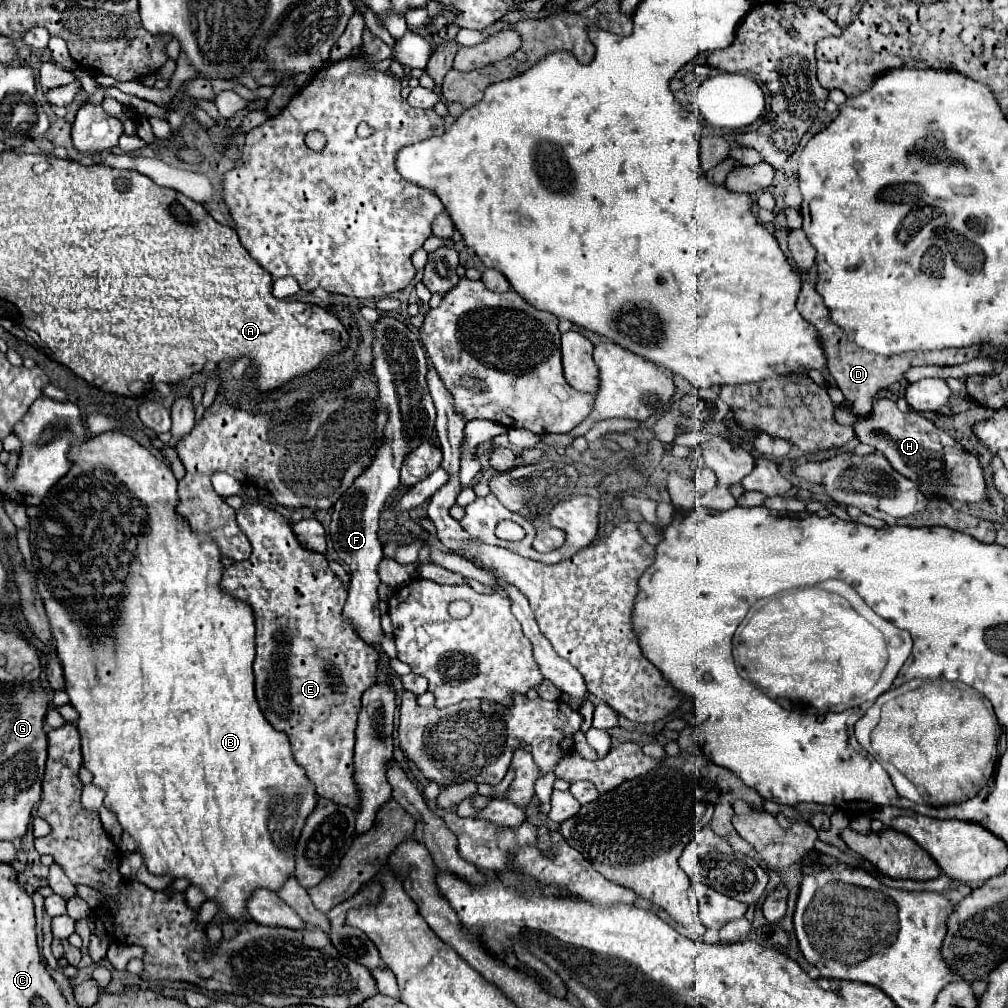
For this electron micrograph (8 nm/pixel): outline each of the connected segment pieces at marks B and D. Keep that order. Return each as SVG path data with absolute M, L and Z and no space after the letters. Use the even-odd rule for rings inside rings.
M119 430L103 432L79 446L71 446L69 458L73 460L73 468L45 494L39 514L29 520L29 544L37 590L43 598L57 654L65 670L65 692L71 706L81 716L77 730L81 734L83 766L93 772L93 784L105 790L105 806L117 814L121 828L139 844L151 874L187 878L191 884L201 886L209 900L219 902L219 918L245 918L245 902L255 888L275 892L285 882L285 876L293 874L293 844L297 844L305 818L317 806L315 786L307 778L303 766L297 766L287 734L275 730L257 704L253 684L253 658L256 654L253 610L243 600L221 590L225 570L221 564L221 550L217 546L207 546L211 538L207 534L195 534L187 520L177 514L177 478L167 460L153 456L137 440ZM57 598L89 598L89 606L65 606L65 602L57 602Z
M809 280L803 284L799 300L797 300L797 310L801 312L801 316L811 322L819 334L819 342L823 346L825 358L827 358L827 370L831 374L831 378L835 380L835 384L841 388L841 392L845 394L845 398L849 398L853 402L853 408L859 408L861 412L869 412L869 406L873 402L873 396L883 390L889 388L893 382L901 380L905 372L899 372L901 368L911 368L911 366L925 366L925 364L937 364L937 366L953 366L953 364L965 364L973 358L977 358L979 350L977 346L971 346L969 350L935 350L935 352L925 352L925 354L907 354L905 356L877 356L877 354L869 354L865 350L861 350L859 346L853 346L853 342L849 342L849 338L845 338L845 332L833 324L833 320L829 318L829 312L825 310L821 296L815 290L815 284Z

